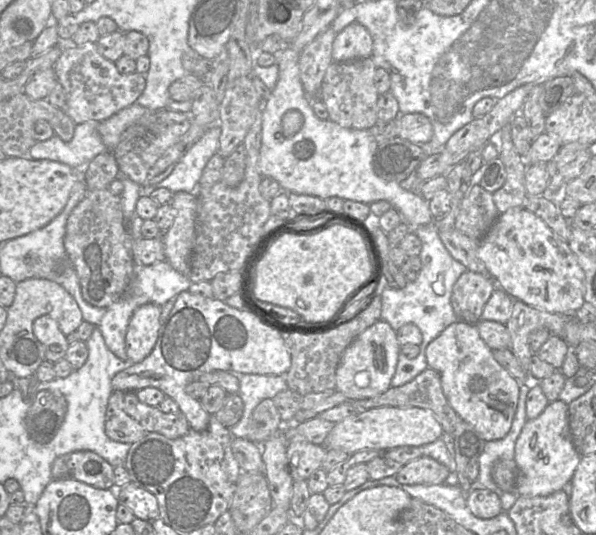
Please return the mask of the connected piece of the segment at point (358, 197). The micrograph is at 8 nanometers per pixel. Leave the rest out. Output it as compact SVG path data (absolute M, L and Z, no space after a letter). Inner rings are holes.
M289 45L277 54L278 81L262 106L260 174L275 179L282 191L287 193L306 194L325 200L337 196L367 205L385 200L410 227L432 224L434 219L429 210L429 201L399 182L385 180L376 175L372 159L378 140L369 130L347 129L330 119L321 120L315 115L312 98L307 96L301 83L299 59L300 52ZM289 110L301 112L304 124L295 135L286 137L282 131L282 118Z

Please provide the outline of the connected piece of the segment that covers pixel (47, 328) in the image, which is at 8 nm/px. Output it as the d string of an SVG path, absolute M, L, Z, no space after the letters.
M48 315L40 316L33 323L33 333L45 347L46 360L55 363L65 357L69 343L57 321Z

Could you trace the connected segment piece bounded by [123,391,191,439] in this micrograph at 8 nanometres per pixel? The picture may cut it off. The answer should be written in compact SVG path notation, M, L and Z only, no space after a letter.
M123 391L123 410L136 420L147 433L159 433L169 439L182 437L190 430L190 425L185 415L177 413L164 413L159 407L152 407L142 403L137 391Z

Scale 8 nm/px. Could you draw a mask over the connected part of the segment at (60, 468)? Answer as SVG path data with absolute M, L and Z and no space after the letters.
M92 451L59 456L51 467L53 479L75 479L98 489L116 490L114 467Z

